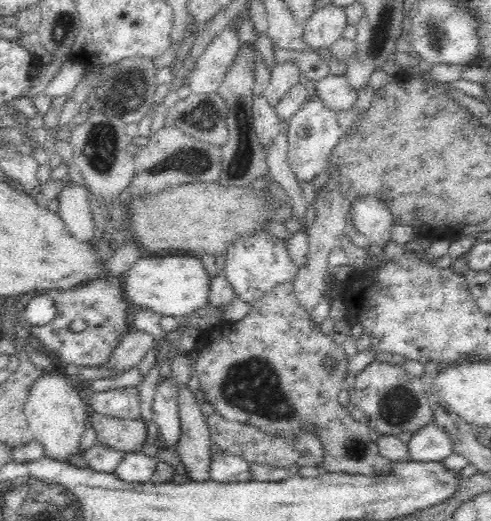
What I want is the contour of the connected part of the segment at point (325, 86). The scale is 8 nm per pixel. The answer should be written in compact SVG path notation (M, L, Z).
M332 73L310 86L311 91L324 101L324 105L336 112L351 110L359 93L352 89L344 75L334 76Z

